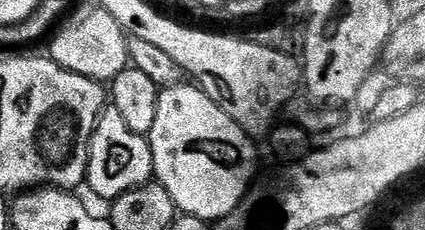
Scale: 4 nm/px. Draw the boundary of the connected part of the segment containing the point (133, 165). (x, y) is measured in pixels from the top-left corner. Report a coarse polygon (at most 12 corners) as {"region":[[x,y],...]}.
{"region":[[108,108],[88,146],[87,189],[114,200],[153,181],[152,146]]}

